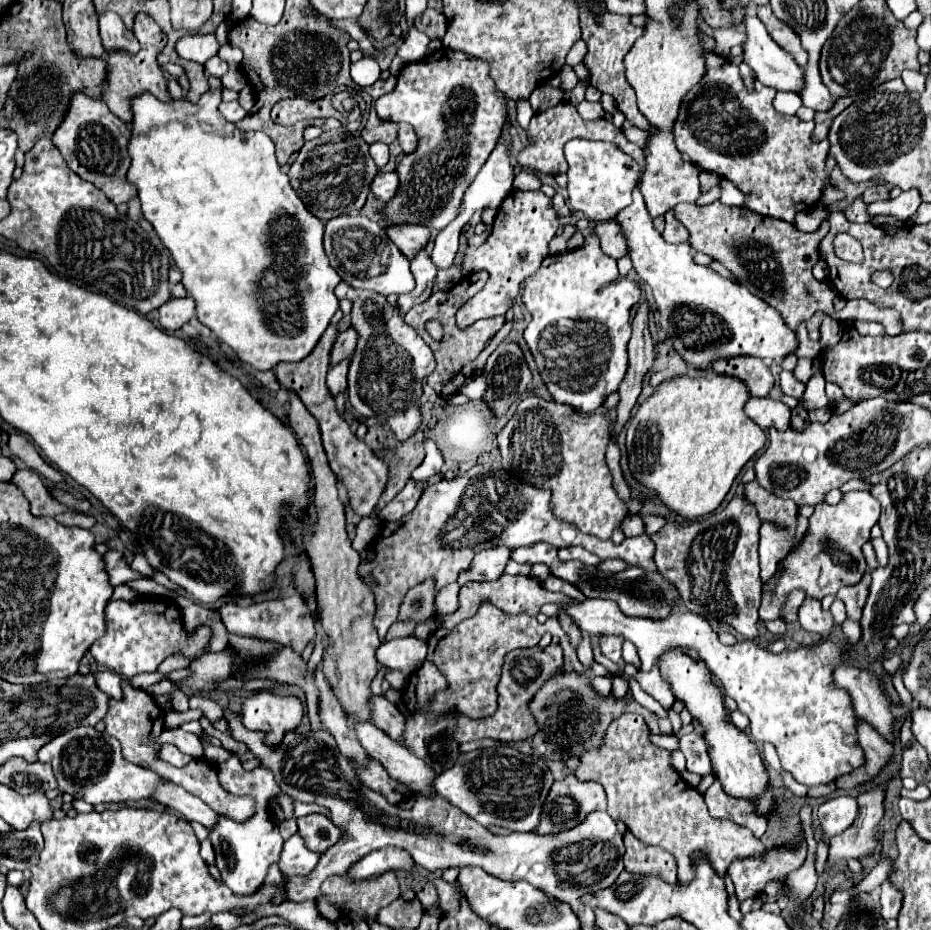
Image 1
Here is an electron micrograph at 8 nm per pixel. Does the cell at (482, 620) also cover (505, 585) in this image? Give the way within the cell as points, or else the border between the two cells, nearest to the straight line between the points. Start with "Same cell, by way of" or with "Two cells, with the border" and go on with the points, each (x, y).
Two cells, with the border (451, 631), (462, 620), (471, 618), (476, 614), (481, 603), (486, 602), (491, 602), (496, 608), (511, 615), (528, 613), (531, 617), (537, 617)

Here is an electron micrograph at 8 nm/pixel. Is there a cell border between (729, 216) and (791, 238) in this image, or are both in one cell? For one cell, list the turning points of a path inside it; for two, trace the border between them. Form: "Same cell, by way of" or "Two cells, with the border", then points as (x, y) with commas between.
Same cell, by way of (761, 244), (787, 233)

